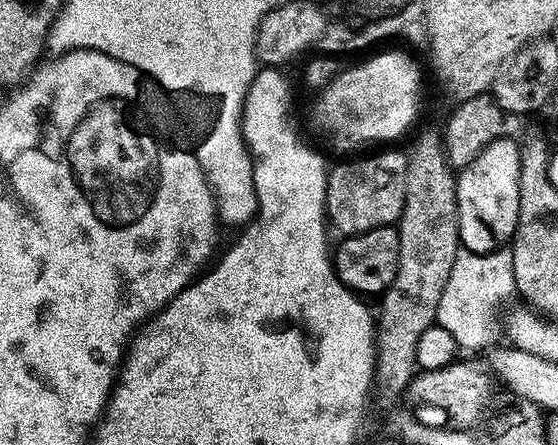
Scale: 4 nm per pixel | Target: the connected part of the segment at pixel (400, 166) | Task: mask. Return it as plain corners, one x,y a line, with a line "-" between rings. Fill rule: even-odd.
378,152
363,160
350,160
329,169
326,177
326,219
343,237
364,234
377,227
397,225
406,205
406,183
410,173
407,153

